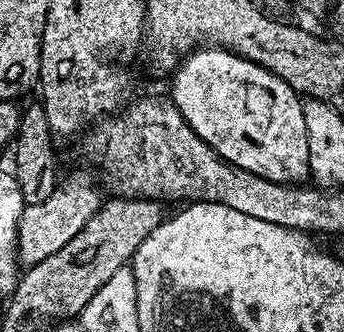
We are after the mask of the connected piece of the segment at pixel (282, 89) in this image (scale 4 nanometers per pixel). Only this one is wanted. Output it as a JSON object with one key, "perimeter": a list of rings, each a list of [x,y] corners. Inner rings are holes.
{"perimeter":[[[197,48],[173,71],[171,81],[171,100],[187,124],[191,124],[197,135],[223,160],[272,182],[301,184],[310,177],[307,124],[303,120],[305,108],[299,95],[279,76],[230,50]]]}

